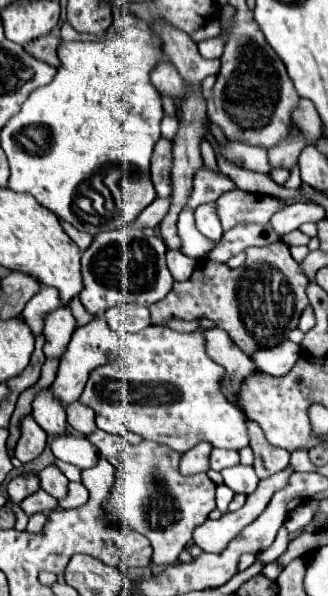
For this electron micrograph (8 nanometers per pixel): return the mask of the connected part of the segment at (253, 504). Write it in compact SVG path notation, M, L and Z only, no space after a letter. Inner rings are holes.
M285 467L283 471L271 475L269 479L261 479L255 493L247 495L247 503L235 511L235 513L225 513L221 519L213 521L207 519L203 525L197 525L193 529L193 543L199 545L203 551L209 553L219 553L231 543L233 535L239 535L249 523L253 523L261 511L267 507L275 491L279 491L283 485L287 485L287 479L293 475L293 467Z

